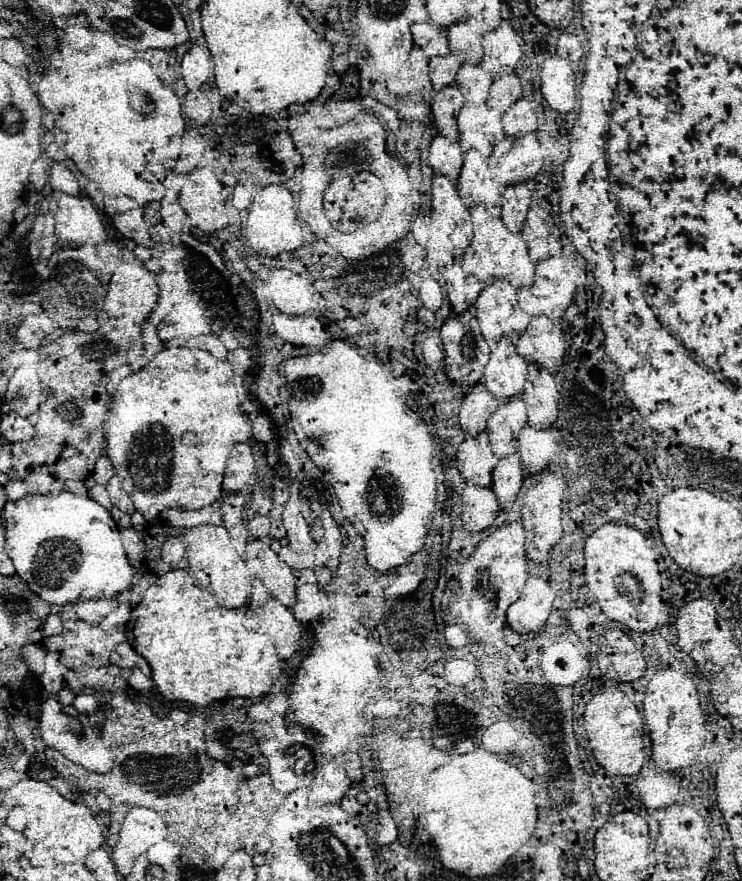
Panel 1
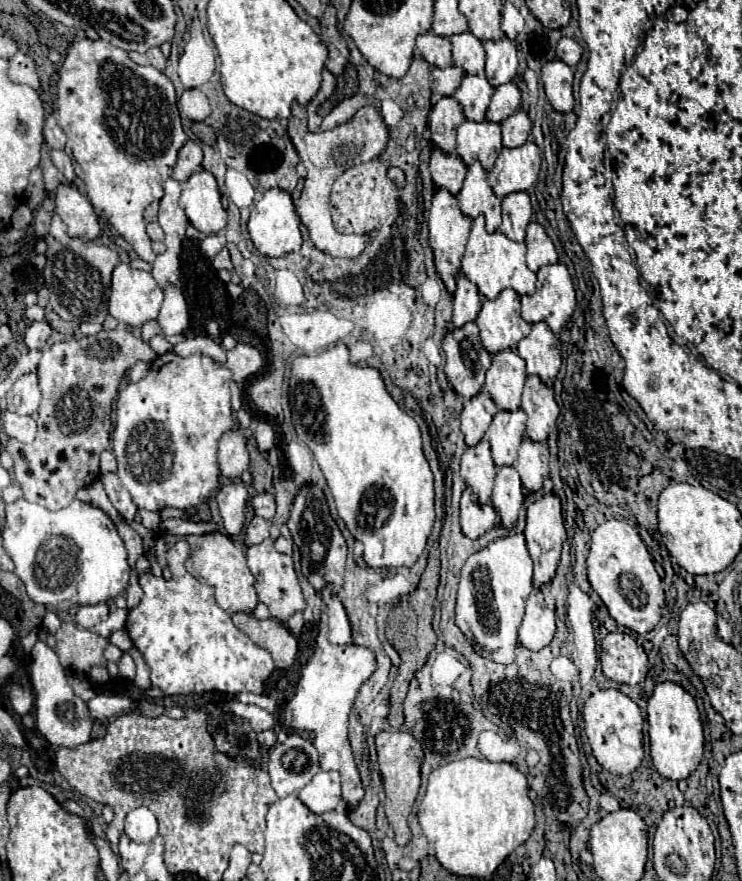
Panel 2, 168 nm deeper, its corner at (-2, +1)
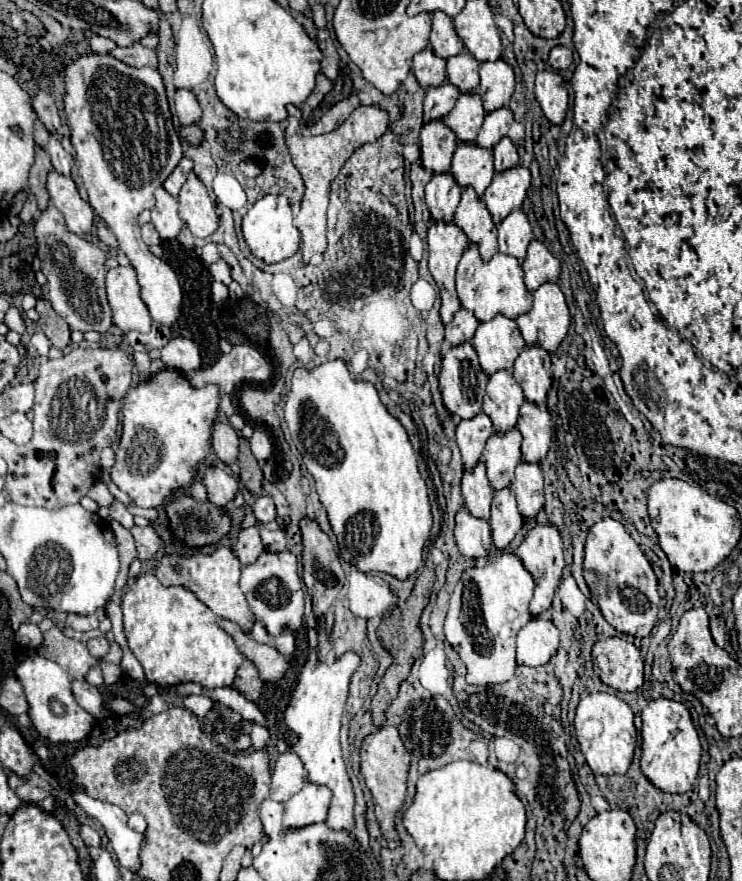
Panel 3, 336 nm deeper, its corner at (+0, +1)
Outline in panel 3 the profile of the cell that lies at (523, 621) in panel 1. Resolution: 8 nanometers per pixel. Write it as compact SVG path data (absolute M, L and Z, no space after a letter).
M533 615L517 633L517 663L537 667L547 663L559 645L559 631L553 621Z

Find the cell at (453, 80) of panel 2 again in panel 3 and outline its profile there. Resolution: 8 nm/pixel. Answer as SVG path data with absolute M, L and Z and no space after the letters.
M445 81L441 87L429 87L425 95L425 123L445 117L459 97L457 87Z

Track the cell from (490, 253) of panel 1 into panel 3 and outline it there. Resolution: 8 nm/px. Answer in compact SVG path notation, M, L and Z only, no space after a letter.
M469 243L469 247L465 249L465 253L459 261L457 295L459 295L461 305L465 309L473 311L479 321L489 321L499 313L505 317L517 319L519 315L527 313L529 307L533 305L533 295L523 283L521 261L513 259L511 255L505 255L505 253L497 253L497 255L493 255L493 259L483 261L477 251L477 243Z

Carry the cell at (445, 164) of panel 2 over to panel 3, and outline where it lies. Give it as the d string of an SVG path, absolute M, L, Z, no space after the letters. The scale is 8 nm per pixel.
M451 173L433 175L425 185L425 201L429 205L433 219L453 221L453 213L461 199L461 185L453 179Z

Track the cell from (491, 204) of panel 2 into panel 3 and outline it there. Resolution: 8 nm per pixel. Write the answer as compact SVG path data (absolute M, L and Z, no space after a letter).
M473 187L463 189L461 203L453 215L453 223L465 231L471 243L479 245L479 253L485 261L497 253L497 225L493 223L489 209L483 205Z

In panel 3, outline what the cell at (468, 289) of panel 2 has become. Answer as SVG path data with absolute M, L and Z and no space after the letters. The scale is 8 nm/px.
M463 307L455 313L453 321L445 325L445 337L451 341L451 345L459 345L467 339L473 339L475 329L477 329L479 321L471 311L465 311Z

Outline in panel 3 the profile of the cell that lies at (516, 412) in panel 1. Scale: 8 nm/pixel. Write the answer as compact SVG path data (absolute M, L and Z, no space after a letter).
M517 427L505 431L505 435L493 433L487 439L483 461L487 465L487 477L493 489L511 485L513 471L521 461L521 433L517 431Z

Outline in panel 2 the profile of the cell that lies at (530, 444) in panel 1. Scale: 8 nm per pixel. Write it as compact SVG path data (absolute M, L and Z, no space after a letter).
M523 439L515 469L521 475L521 483L527 493L535 493L541 489L543 479L549 475L550 453L547 443L535 443L531 439Z

